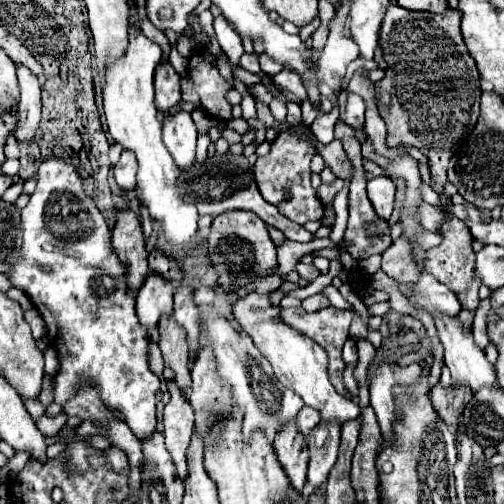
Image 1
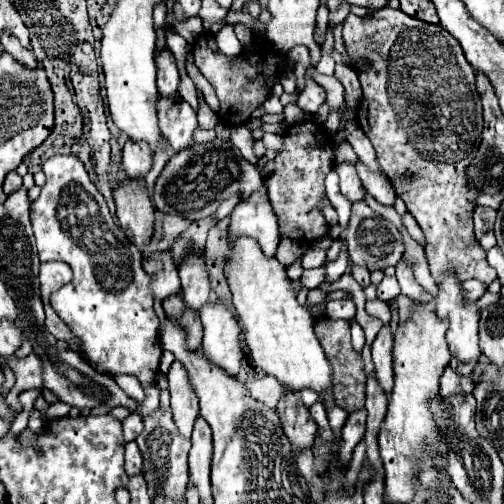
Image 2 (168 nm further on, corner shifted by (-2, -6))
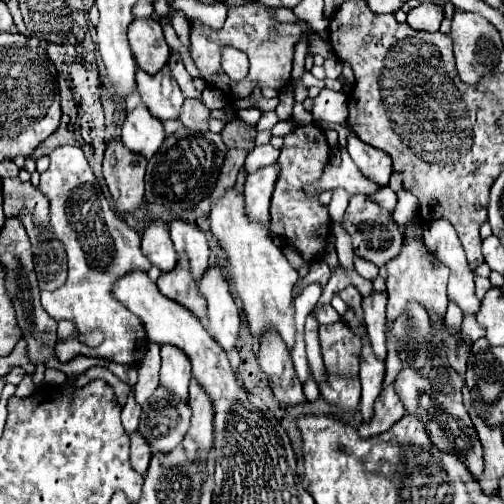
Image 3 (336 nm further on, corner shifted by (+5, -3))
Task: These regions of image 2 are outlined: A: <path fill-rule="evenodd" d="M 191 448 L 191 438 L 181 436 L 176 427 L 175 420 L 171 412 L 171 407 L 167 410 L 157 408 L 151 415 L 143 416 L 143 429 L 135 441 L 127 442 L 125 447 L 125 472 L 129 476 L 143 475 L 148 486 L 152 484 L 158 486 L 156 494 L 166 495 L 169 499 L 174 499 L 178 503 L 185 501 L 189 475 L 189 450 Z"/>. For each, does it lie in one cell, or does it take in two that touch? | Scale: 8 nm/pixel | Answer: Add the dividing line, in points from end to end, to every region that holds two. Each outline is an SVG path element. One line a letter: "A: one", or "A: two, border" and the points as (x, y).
A: two, border (135, 441), (142, 457), (142, 473)

